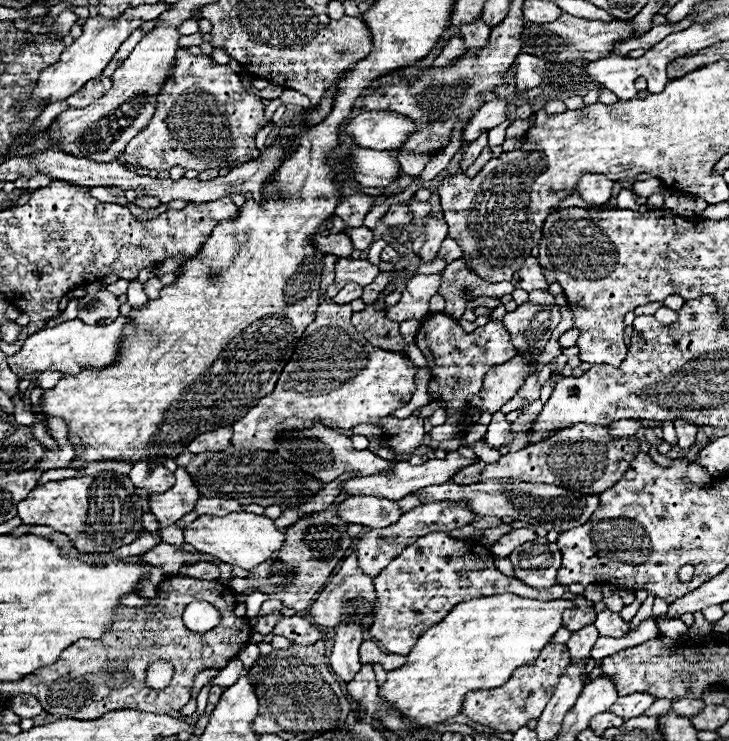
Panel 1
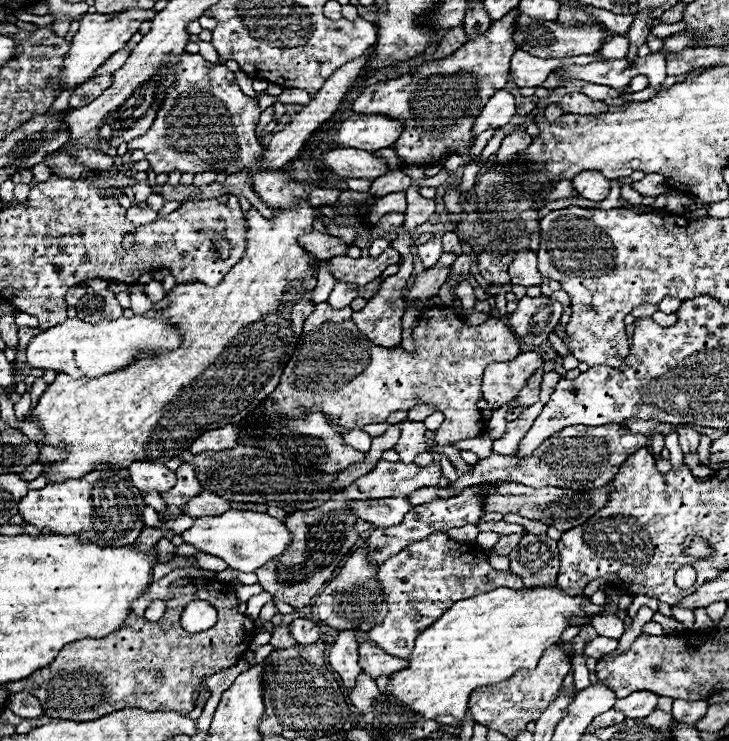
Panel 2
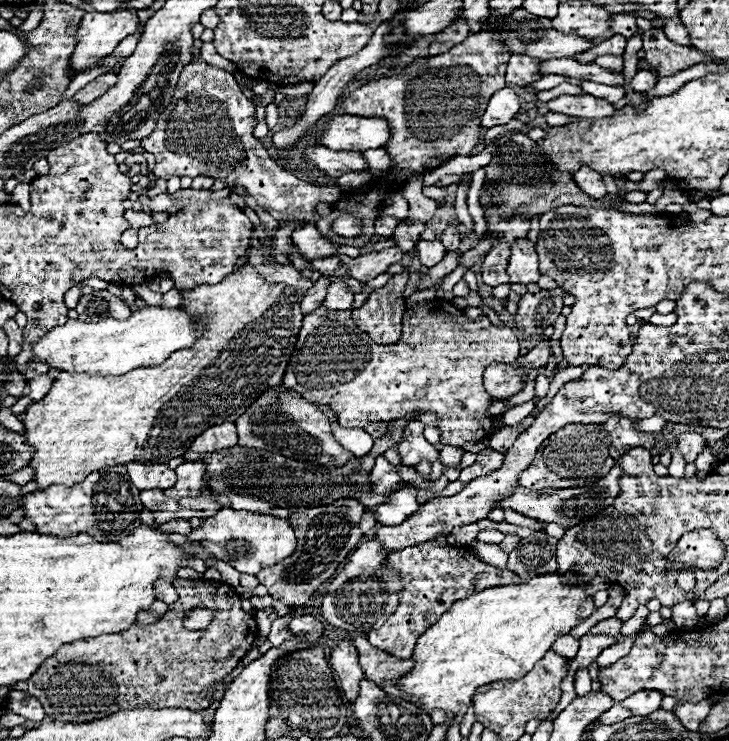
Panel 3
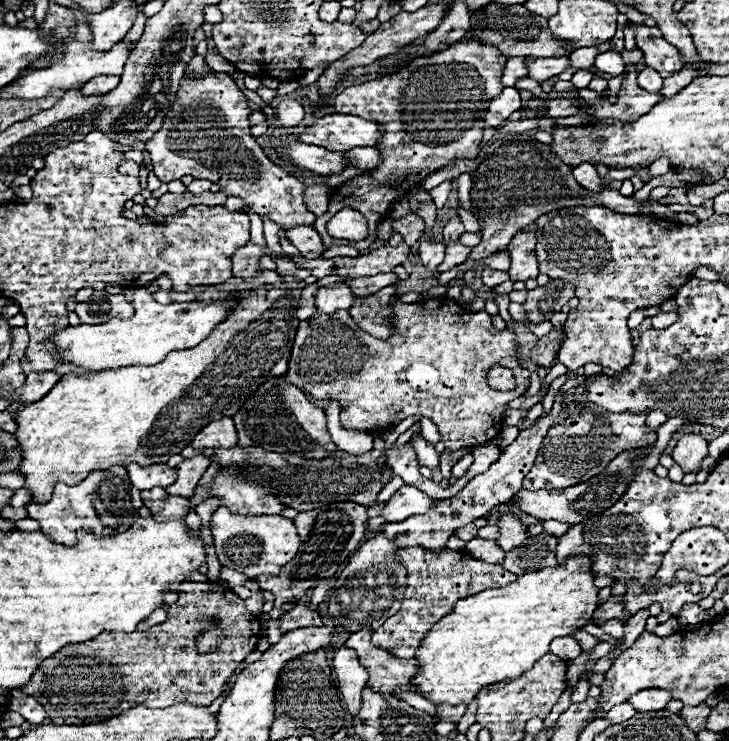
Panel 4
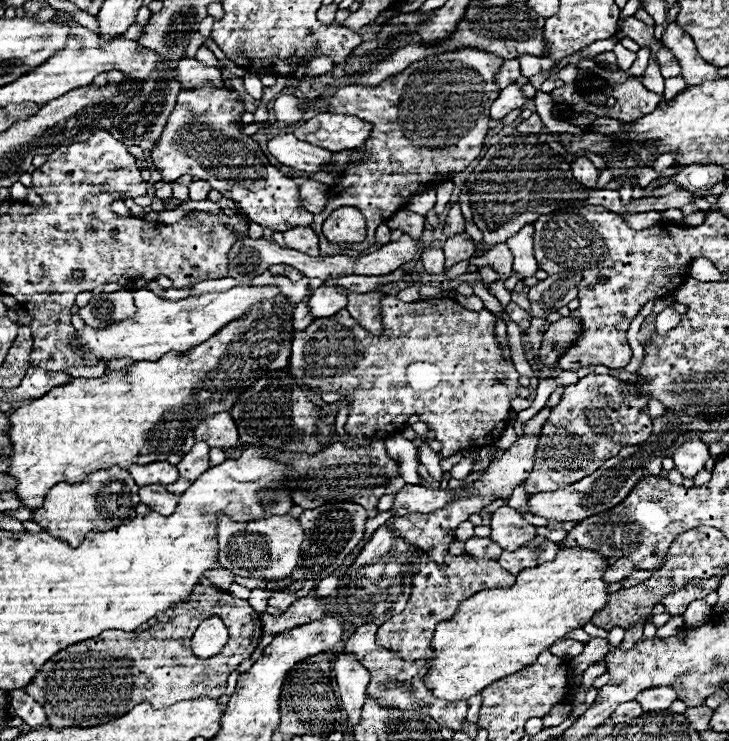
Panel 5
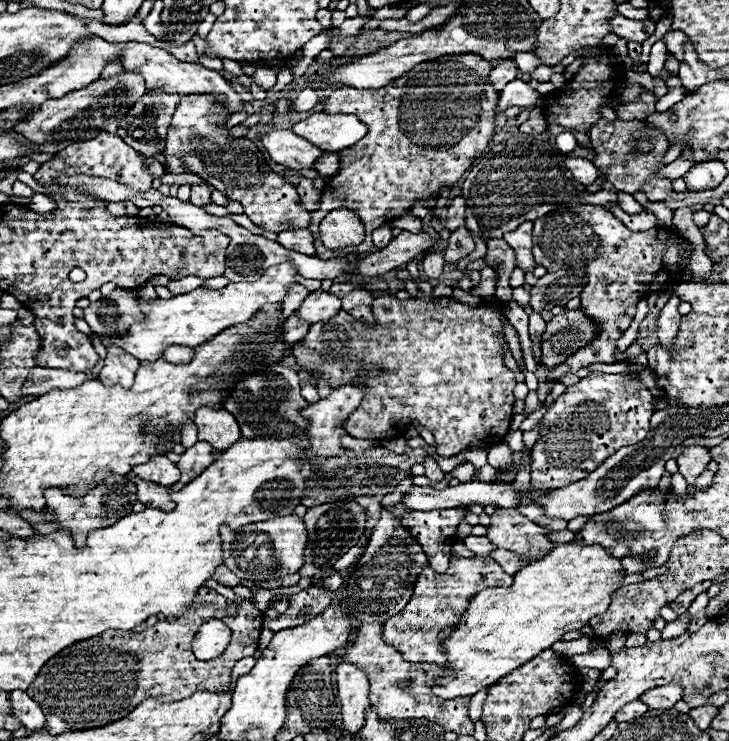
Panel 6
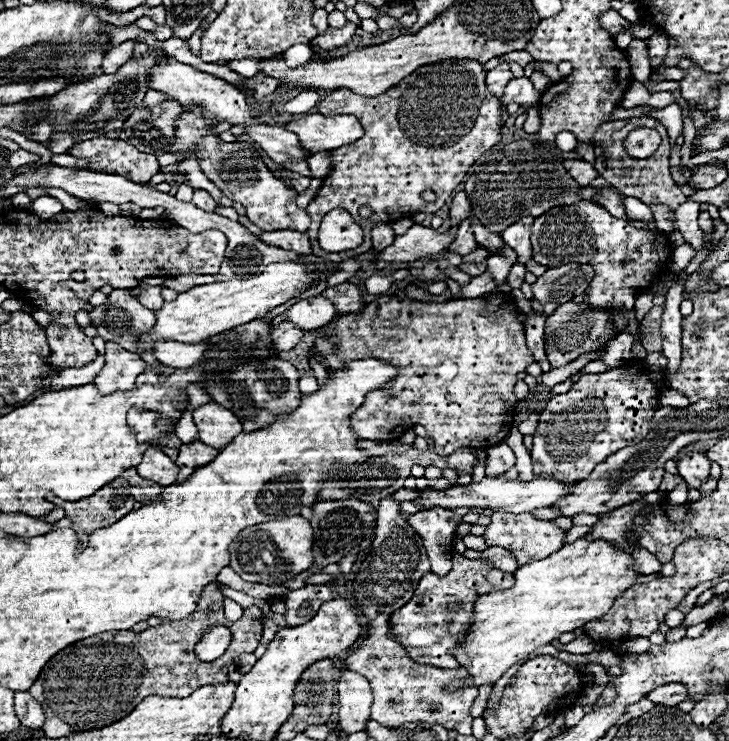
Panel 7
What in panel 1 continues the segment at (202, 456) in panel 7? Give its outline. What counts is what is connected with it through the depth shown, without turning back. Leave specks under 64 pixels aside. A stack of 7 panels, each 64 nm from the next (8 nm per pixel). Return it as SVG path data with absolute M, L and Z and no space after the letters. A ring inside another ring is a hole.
M186 468L174 472L176 484L166 494L150 494L150 510L160 526L176 524L184 514L194 510L194 498L200 496Z

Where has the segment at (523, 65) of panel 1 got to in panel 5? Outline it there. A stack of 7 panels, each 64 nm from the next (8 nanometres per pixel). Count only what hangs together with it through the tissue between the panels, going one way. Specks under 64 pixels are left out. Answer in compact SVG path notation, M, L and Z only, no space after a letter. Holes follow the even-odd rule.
M504 60L504 64L500 66L494 78L496 78L496 84L502 88L502 86L508 86L510 82L516 82L518 76L520 76L520 64L516 60Z

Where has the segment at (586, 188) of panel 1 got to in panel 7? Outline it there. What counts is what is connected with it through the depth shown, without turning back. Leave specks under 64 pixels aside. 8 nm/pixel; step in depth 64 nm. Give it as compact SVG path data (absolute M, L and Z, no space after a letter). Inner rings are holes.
M566 160L564 162L564 168L568 170L568 174L580 184L580 186L588 186L596 176L598 172L594 170L592 164L584 162L584 160Z

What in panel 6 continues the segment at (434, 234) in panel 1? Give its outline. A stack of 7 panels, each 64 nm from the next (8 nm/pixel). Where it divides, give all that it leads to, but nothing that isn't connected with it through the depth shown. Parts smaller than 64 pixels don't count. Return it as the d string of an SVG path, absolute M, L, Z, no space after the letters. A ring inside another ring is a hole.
M440 252L436 254L428 254L422 262L422 268L424 268L424 274L428 274L430 278L438 278L442 274L442 268L444 268L444 258Z

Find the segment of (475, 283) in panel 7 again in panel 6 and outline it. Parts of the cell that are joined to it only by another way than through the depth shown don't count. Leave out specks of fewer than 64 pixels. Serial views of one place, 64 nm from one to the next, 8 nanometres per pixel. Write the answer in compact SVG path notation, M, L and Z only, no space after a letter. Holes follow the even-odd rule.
M486 266L480 276L482 276L482 278L480 278L480 284L474 286L474 288L470 290L470 294L472 294L472 296L478 296L478 298L494 296L494 288L496 288L496 274L494 274L494 270Z

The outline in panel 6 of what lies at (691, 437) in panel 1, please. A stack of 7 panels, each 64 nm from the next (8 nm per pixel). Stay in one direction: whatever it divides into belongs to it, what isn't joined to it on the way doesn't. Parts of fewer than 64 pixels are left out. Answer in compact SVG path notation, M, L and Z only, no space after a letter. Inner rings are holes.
M688 446L684 448L684 452L676 458L678 464L678 472L688 480L688 484L696 484L696 478L708 468L710 462L710 454L708 448L702 446Z

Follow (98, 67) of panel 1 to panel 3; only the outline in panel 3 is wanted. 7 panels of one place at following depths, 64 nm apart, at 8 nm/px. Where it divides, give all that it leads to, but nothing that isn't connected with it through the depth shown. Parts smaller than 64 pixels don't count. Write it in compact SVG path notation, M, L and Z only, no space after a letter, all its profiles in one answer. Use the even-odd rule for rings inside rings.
M116 8L112 12L86 12L82 16L76 50L70 56L70 62L76 70L90 66L96 58L110 56L114 48L136 30L137 11L134 8Z

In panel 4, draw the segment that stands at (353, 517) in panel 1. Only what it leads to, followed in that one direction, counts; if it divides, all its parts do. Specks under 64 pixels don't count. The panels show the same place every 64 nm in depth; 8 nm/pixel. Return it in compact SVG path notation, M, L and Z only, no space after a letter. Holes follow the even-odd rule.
M404 484L388 502L386 508L382 510L382 516L386 522L400 522L402 518L408 518L410 514L426 514L438 500L426 496L422 490L416 486Z

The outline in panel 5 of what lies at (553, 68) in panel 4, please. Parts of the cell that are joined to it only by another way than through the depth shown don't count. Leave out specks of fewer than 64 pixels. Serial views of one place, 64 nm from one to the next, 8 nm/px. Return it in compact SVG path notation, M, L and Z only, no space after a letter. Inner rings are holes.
M522 54L522 58L518 58L520 62L520 68L522 68L522 76L530 78L538 72L544 72L544 70L552 70L556 64L550 62L550 58L540 58L540 56L530 56L530 54Z

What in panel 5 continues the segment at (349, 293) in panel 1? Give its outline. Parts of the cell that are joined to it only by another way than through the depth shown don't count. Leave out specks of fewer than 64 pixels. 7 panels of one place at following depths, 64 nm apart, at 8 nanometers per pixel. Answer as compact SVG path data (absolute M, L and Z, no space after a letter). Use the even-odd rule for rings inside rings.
M320 286L308 300L308 310L314 318L334 316L342 308L346 308L346 294L334 286Z

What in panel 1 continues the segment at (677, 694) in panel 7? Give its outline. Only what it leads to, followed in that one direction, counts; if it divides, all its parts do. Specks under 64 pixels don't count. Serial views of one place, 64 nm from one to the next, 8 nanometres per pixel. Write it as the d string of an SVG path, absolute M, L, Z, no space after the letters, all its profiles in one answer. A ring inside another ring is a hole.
M628 694L626 698L618 698L614 706L610 706L610 712L622 716L622 718L634 718L646 714L646 710L654 704L652 694Z

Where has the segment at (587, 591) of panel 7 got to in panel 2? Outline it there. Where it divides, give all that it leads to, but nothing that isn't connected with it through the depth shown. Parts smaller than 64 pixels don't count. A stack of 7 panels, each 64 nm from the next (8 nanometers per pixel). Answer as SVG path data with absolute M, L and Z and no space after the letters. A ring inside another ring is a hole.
M556 584L532 586L524 590L496 588L492 592L458 600L446 610L446 614L442 614L440 620L436 620L428 630L424 630L416 638L416 646L408 658L410 666L390 676L388 694L396 696L412 710L418 710L418 714L422 714L424 718L434 720L438 714L450 714L462 720L468 710L468 698L476 688L508 680L516 674L516 670L522 668L532 670L538 664L542 652L548 646L558 644L562 632L570 626L572 616L592 616L598 612L600 606L592 604L590 598L572 596Z

